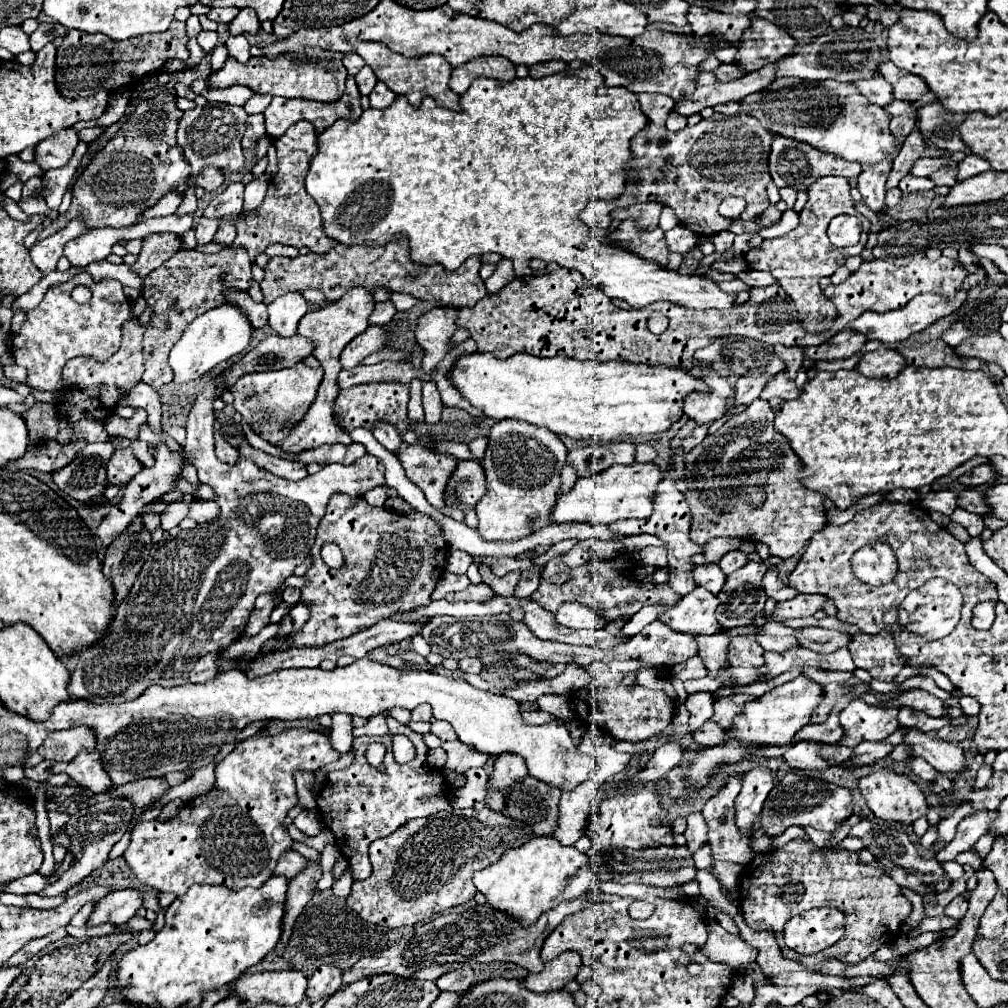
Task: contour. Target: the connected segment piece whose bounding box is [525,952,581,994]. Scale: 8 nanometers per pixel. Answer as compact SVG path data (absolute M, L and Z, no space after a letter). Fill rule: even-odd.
M563 952L559 958L547 962L541 974L527 974L525 988L535 994L563 990L567 982L575 980L579 968L581 956L577 952Z

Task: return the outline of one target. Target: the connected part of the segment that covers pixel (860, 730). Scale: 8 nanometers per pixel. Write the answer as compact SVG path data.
M857 698L851 706L847 706L839 718L845 728L841 746L857 746L863 740L885 740L889 734L899 730L899 708L867 704Z

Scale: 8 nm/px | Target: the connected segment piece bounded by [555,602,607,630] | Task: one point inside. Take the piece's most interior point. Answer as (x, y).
(571, 615)

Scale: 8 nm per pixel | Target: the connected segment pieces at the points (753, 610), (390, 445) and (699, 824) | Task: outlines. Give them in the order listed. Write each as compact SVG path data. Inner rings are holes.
M747 562L743 568L727 576L723 590L717 594L719 608L717 620L723 628L735 628L751 624L753 618L763 612L767 594L761 586L767 566L763 562Z
M379 422L379 424L375 426L373 434L375 434L375 438L377 438L389 452L395 454L395 452L399 450L399 446L401 446L401 436L399 436L399 432L397 432L393 426L387 426L385 422Z
M691 814L687 818L687 830L685 830L685 838L687 838L687 848L691 854L695 854L703 844L707 844L707 824L703 822L701 814Z

